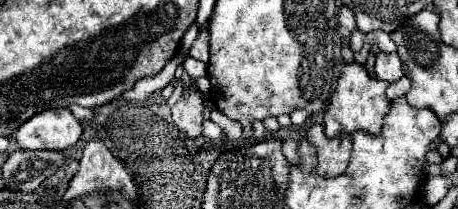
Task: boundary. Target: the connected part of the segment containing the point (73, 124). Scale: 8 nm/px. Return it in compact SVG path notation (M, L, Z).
M69 109L43 111L43 115L31 117L17 131L17 143L21 149L67 149L81 139L81 121L73 117Z

